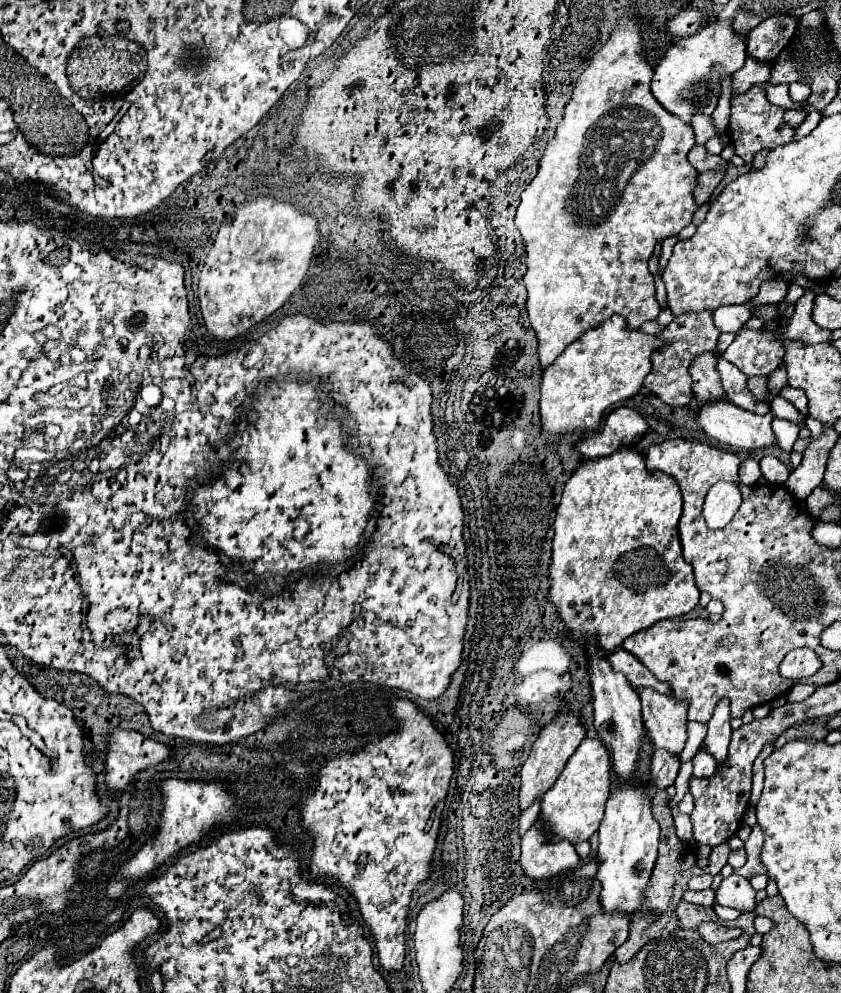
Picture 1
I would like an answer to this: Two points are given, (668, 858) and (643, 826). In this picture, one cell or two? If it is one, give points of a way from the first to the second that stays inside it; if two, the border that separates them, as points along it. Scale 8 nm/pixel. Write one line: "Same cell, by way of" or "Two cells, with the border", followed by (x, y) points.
Two cells, with the border (642, 906), (645, 902), (645, 895), (647, 894), (647, 889), (649, 889), (652, 872), (654, 871), (659, 854), (660, 827), (653, 817), (651, 799)

